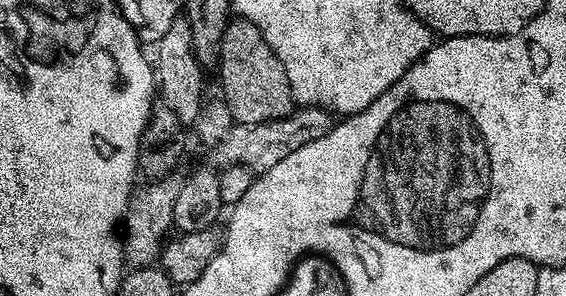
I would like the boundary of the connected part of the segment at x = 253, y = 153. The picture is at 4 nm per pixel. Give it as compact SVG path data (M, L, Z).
M306 106L296 107L287 116L263 124L236 123L226 138L214 145L215 160L219 166L241 163L251 169L252 173L258 174L269 170L269 166L277 166L277 162L282 162L288 154L293 154L293 150L301 150L301 146L314 142L316 138L325 138L332 123L332 113L327 109Z

